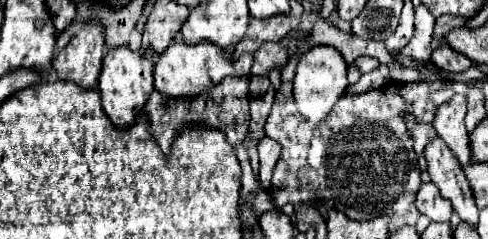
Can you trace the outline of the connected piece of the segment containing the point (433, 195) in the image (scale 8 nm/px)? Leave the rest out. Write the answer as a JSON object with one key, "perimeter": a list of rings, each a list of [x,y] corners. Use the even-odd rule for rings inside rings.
{"perimeter":[[[422,183],[416,195],[416,209],[430,221],[450,221],[452,205],[446,201],[434,183]]]}

